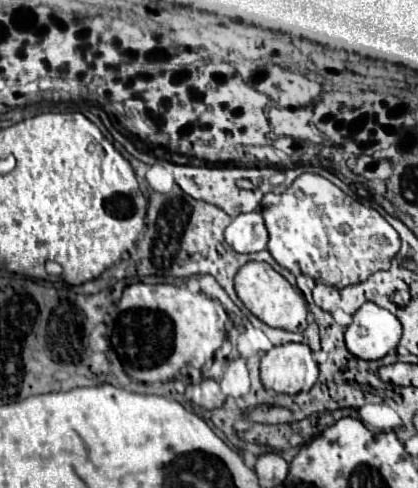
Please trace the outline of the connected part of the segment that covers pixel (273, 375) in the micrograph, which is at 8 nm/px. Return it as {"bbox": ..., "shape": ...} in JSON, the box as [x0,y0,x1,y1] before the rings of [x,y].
{"bbox":[260,343,318,395],"shape":[[[304,343],[278,345],[262,357],[260,379],[266,389],[296,395],[312,389],[318,379],[318,363]]]}

